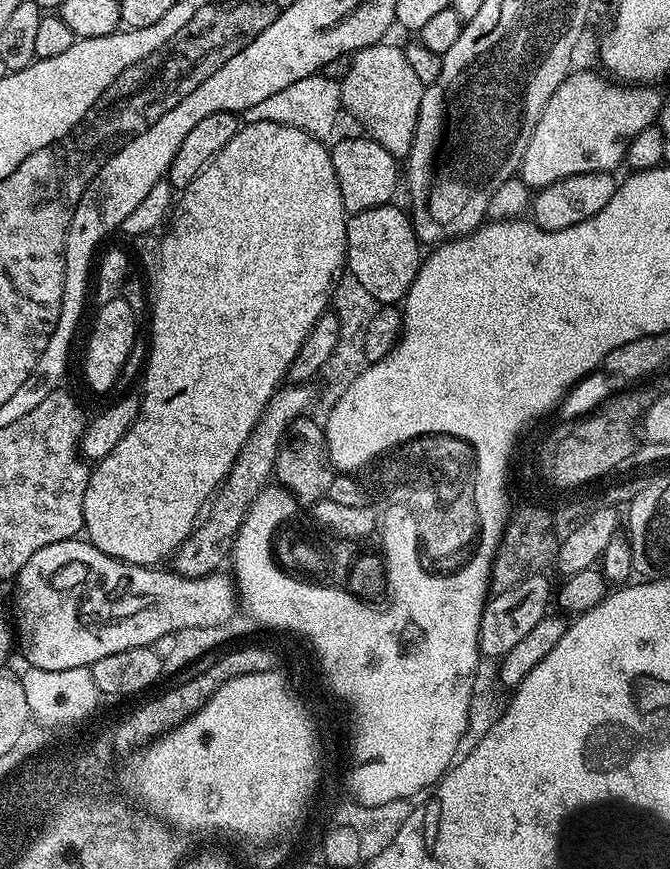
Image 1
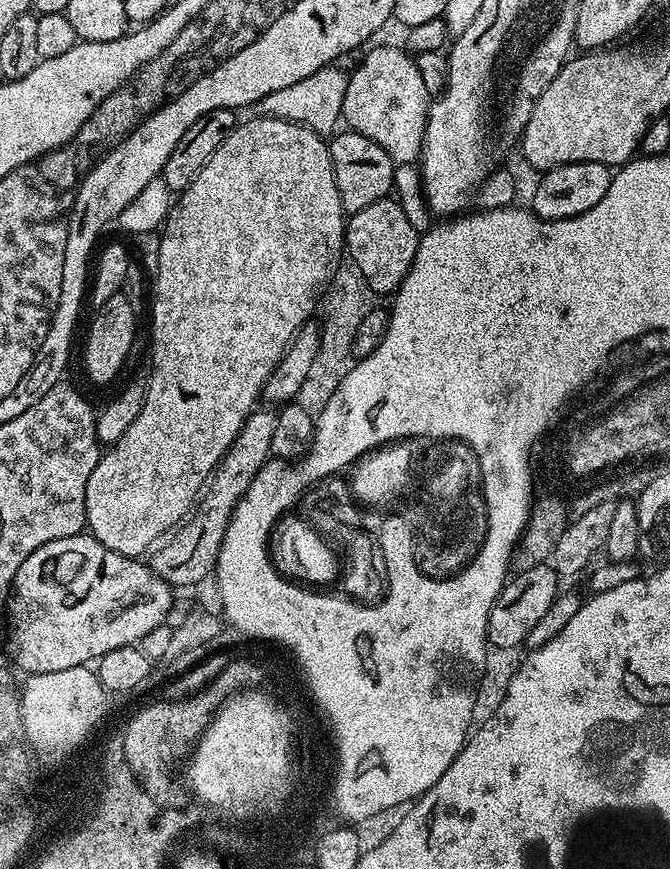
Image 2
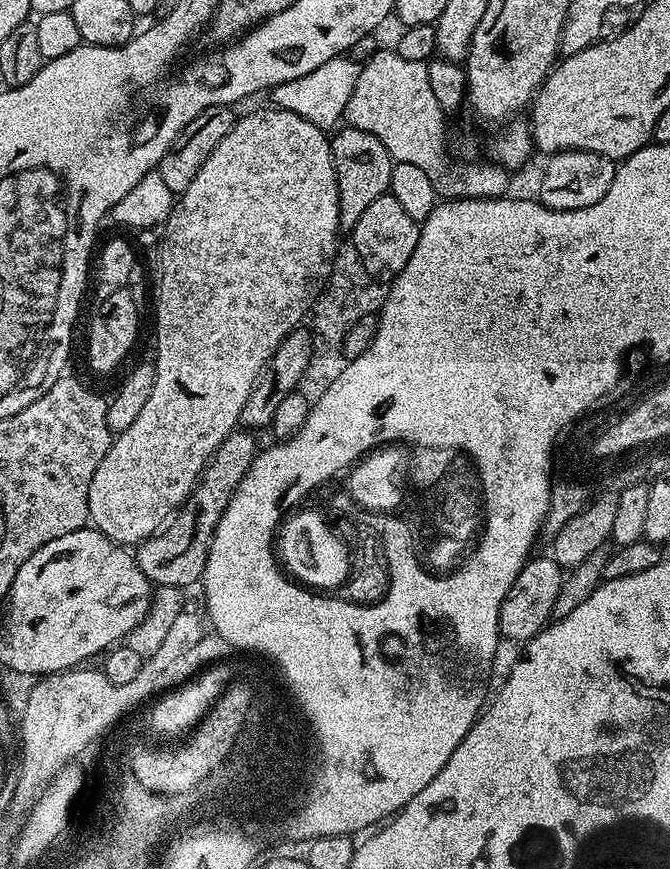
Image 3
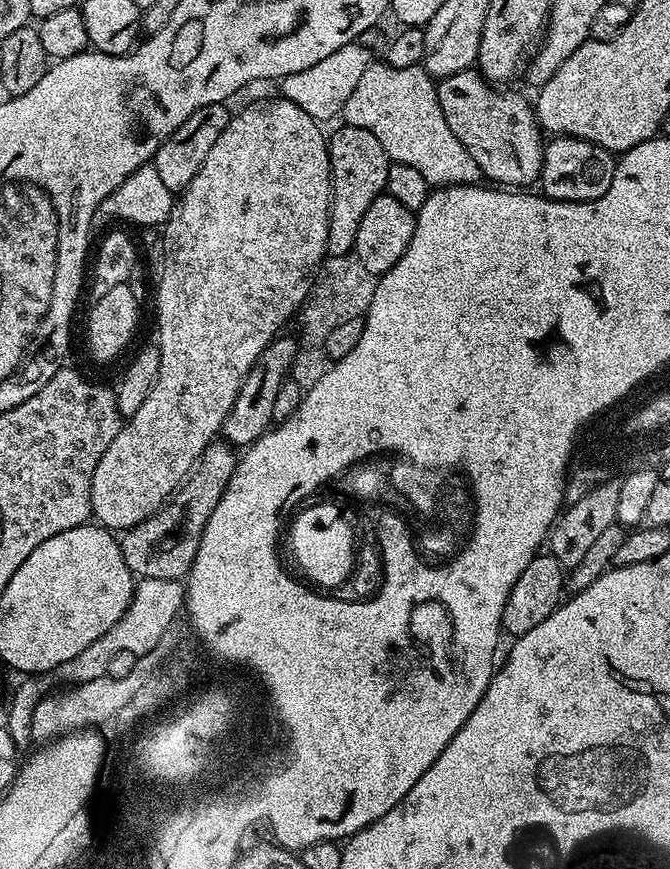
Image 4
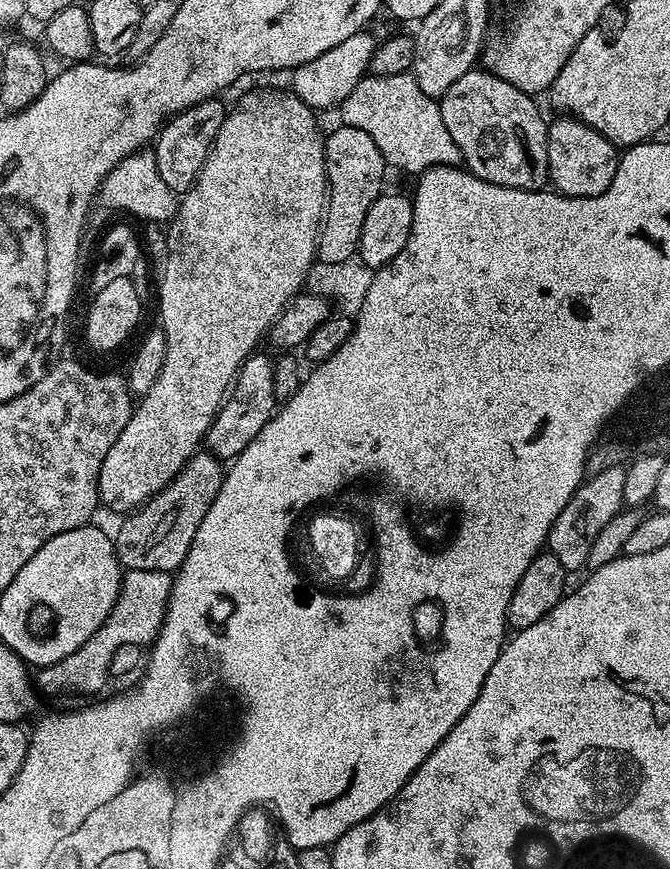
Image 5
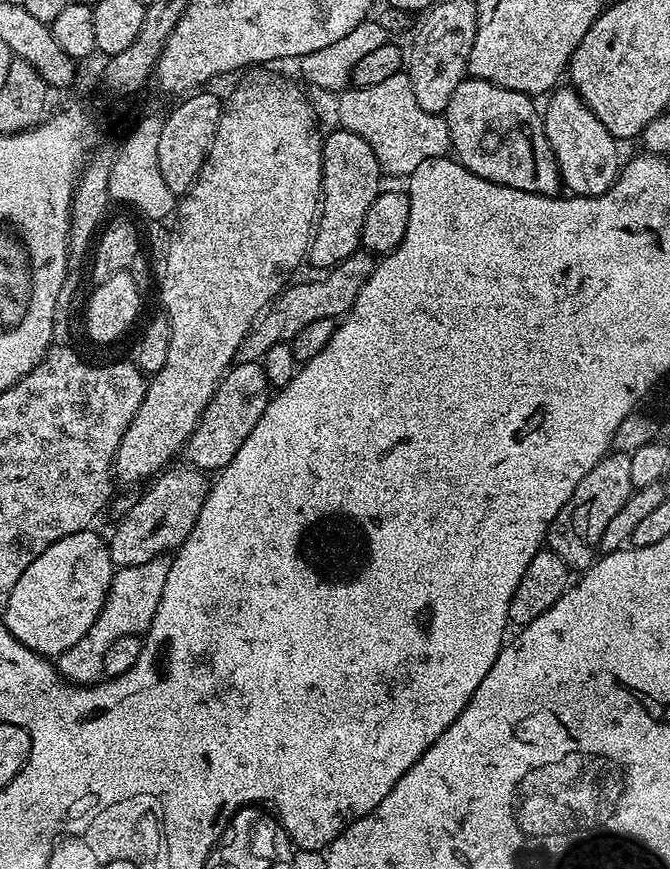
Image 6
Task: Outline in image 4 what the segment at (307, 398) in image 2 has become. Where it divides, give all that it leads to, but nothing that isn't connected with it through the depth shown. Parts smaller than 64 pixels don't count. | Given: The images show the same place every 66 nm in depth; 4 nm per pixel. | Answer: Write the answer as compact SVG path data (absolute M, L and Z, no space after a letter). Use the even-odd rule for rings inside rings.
M354 252L329 257L320 266L300 312L304 334L299 339L295 362L290 369L291 379L305 390L312 388L330 367L328 356L324 353L326 336L335 326L340 326L353 318L362 318L368 312L370 302L373 301L376 282L377 277L366 270L366 266L362 265Z

